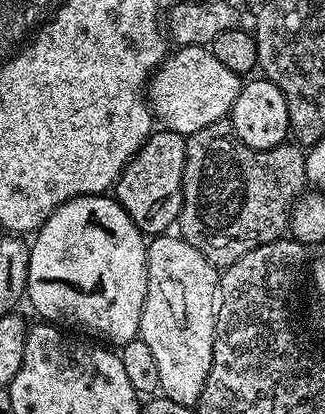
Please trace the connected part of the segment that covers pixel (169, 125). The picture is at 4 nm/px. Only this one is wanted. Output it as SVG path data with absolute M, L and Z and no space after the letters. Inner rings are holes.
M199 44L170 51L153 71L147 85L147 99L153 115L166 129L188 138L193 132L224 121L233 111L235 98L241 92L242 77L233 72L208 47Z

